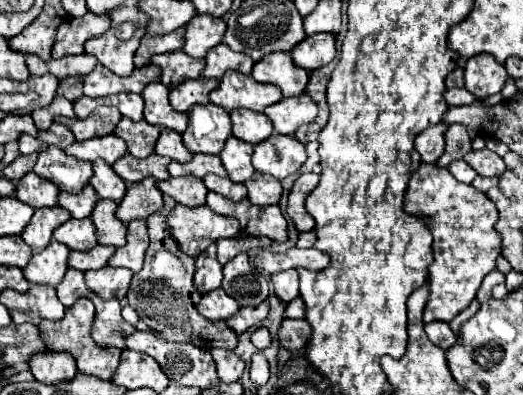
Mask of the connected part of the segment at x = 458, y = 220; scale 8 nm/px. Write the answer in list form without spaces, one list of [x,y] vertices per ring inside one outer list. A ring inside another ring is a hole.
[[[421,165],[409,181],[405,211],[421,213],[431,219],[431,295],[425,305],[423,321],[451,321],[475,299],[483,277],[497,267],[497,257],[501,255],[501,237],[495,233],[497,209],[485,193],[477,191],[473,185],[455,181],[447,169],[439,165]]]

